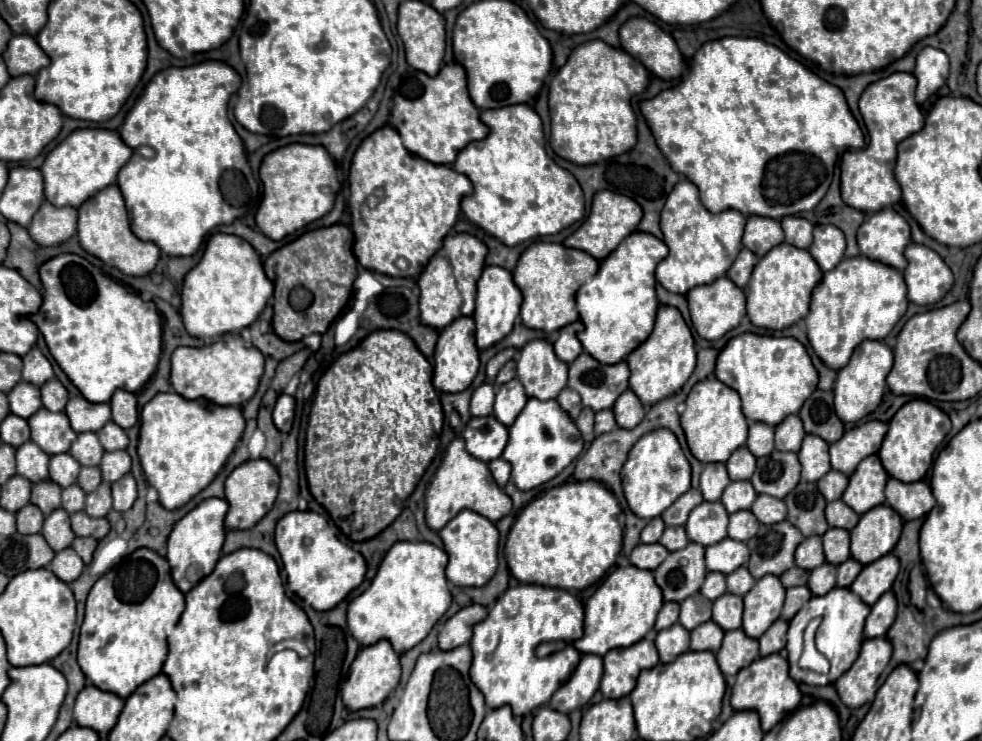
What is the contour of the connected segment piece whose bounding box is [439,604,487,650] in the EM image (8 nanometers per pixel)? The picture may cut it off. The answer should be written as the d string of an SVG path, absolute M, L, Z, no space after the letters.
M471 604L461 608L455 616L451 616L441 632L439 632L439 648L441 650L453 650L457 646L469 644L473 636L473 626L481 622L487 616L487 608L479 604Z

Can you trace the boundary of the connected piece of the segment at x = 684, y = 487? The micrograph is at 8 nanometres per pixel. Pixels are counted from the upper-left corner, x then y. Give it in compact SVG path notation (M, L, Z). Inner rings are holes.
M659 428L645 434L631 448L629 458L621 470L621 480L627 504L633 514L643 520L651 520L655 516L661 516L665 508L669 508L691 488L691 466L677 442L677 436L667 428Z

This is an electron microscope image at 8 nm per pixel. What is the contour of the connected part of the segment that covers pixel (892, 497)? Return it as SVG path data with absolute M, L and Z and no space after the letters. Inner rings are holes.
M889 478L885 486L885 496L887 496L887 504L895 508L895 512L899 512L899 516L903 516L905 522L927 516L937 504L929 486L923 482L903 484L899 480Z

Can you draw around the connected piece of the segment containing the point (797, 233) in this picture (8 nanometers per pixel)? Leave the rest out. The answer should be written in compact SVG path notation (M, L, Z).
M787 216L781 220L785 242L795 248L809 248L813 240L813 224L799 216Z

